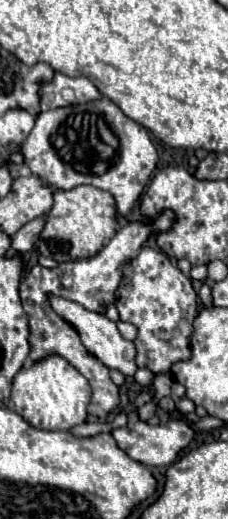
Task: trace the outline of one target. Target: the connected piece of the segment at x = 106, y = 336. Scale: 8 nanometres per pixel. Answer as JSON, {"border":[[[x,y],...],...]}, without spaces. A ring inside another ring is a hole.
{"border":[[[50,297],[50,303],[52,303],[52,309],[54,309],[60,317],[64,317],[68,323],[74,325],[74,329],[76,329],[76,331],[80,333],[80,337],[82,337],[84,347],[86,347],[92,355],[96,355],[106,367],[116,369],[116,371],[124,373],[126,377],[134,377],[134,373],[136,373],[136,369],[138,369],[138,367],[136,367],[136,347],[134,347],[134,341],[128,341],[128,339],[124,339],[124,337],[120,335],[116,323],[112,323],[112,321],[110,321],[106,315],[102,315],[102,313],[92,313],[92,311],[84,309],[82,305],[72,303],[72,301],[66,301],[66,299],[60,299],[60,297]]]}

